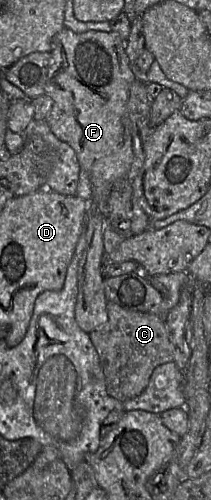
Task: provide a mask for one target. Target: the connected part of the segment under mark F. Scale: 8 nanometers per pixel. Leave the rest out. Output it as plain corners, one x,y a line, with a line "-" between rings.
64,27
59,33
53,36
51,39
51,63
49,65
47,80
45,84
44,94
49,96
53,105
46,116
45,120
51,130
51,132
61,141
66,142
75,151
78,162
82,170
85,170
90,178
92,186
92,198
91,201
95,205
95,209
102,213
104,217
107,216
107,201
110,196
112,187
116,181
125,178
131,168
131,164
134,159
134,148
133,148
133,136
132,136
132,124
128,115
128,97
129,89
132,83
137,80
134,72
131,69
131,64
128,60
125,52
125,41
115,32
104,32
89,30
83,33
75,33
70,29

